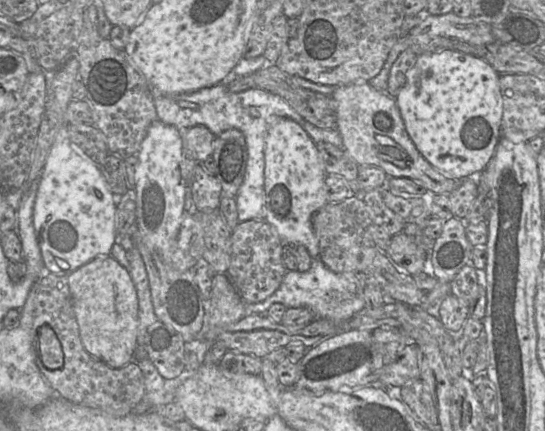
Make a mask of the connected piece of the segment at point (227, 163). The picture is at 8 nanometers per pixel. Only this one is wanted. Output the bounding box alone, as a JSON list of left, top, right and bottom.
[211,129,247,198]

